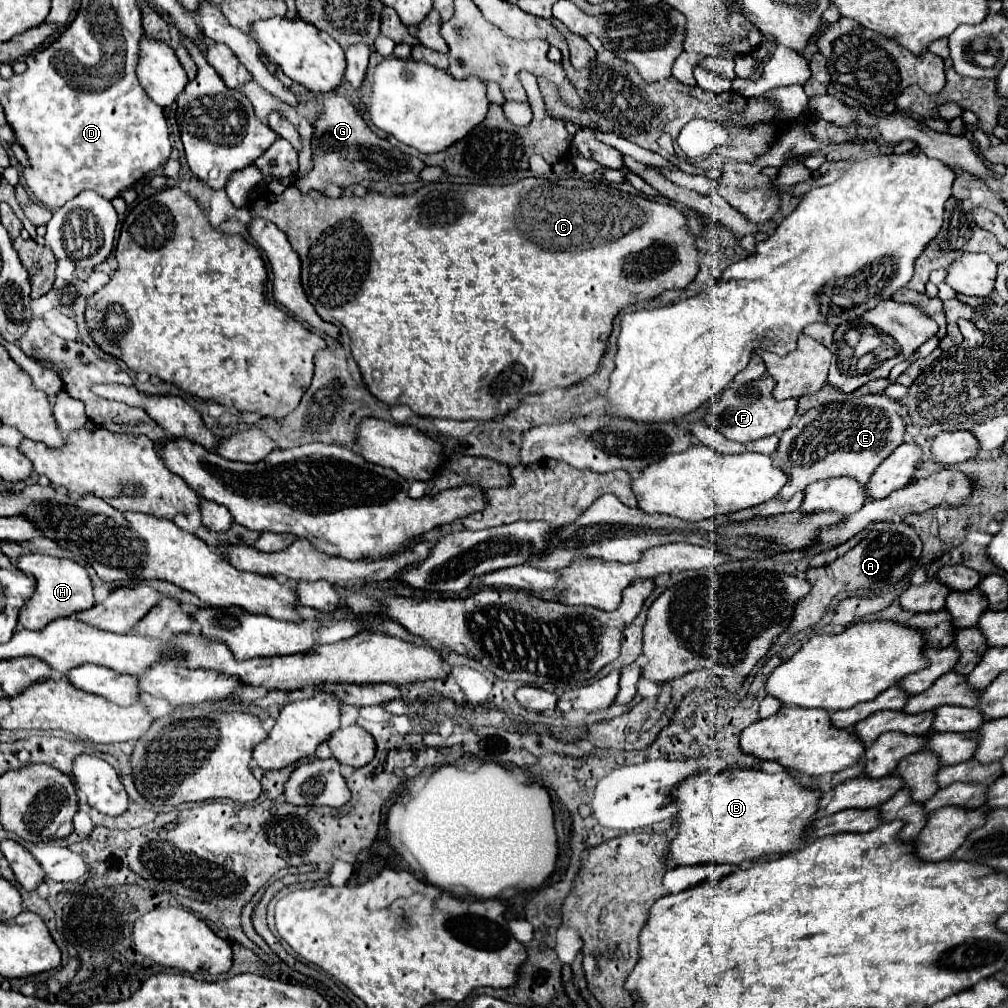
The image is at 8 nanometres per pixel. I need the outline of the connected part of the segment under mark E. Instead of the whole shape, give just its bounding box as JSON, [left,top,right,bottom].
[728,395,904,521]

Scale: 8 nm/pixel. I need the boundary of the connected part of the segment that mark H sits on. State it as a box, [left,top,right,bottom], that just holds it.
[18,553,94,629]

